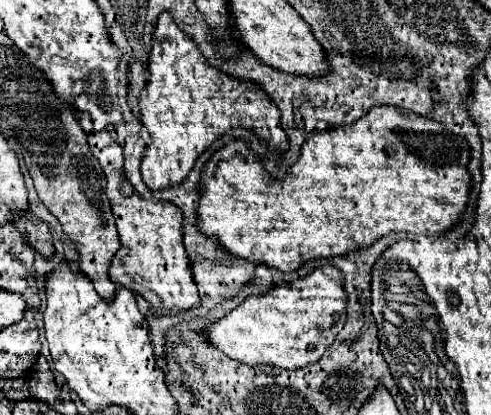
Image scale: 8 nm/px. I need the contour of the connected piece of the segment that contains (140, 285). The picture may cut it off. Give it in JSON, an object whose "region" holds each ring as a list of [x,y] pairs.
{"region":[[[77,113],[79,125],[87,131],[87,143],[91,153],[103,167],[107,177],[107,199],[115,211],[117,229],[121,237],[121,249],[115,253],[109,269],[109,279],[115,285],[123,285],[139,293],[143,299],[151,301],[157,313],[177,313],[181,309],[197,307],[199,293],[193,283],[193,275],[189,269],[189,259],[185,247],[181,243],[181,211],[171,201],[149,201],[139,193],[125,195],[121,191],[121,183],[125,179],[123,171],[123,147],[115,141],[115,133],[109,129],[93,131],[93,121],[89,113]]]}

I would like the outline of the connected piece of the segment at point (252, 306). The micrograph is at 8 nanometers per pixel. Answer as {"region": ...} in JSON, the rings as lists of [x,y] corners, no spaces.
{"region":[[[321,265],[321,267],[315,267],[303,279],[275,285],[273,293],[249,295],[239,307],[225,313],[219,321],[209,323],[201,331],[201,335],[207,339],[207,343],[211,347],[223,351],[231,359],[237,359],[245,365],[271,363],[271,365],[279,365],[283,369],[299,369],[299,367],[319,361],[321,355],[325,353],[325,349],[333,343],[335,335],[341,331],[341,327],[345,323],[345,307],[347,307],[347,297],[343,291],[343,277],[341,277],[339,269],[335,269],[331,265]]]}

